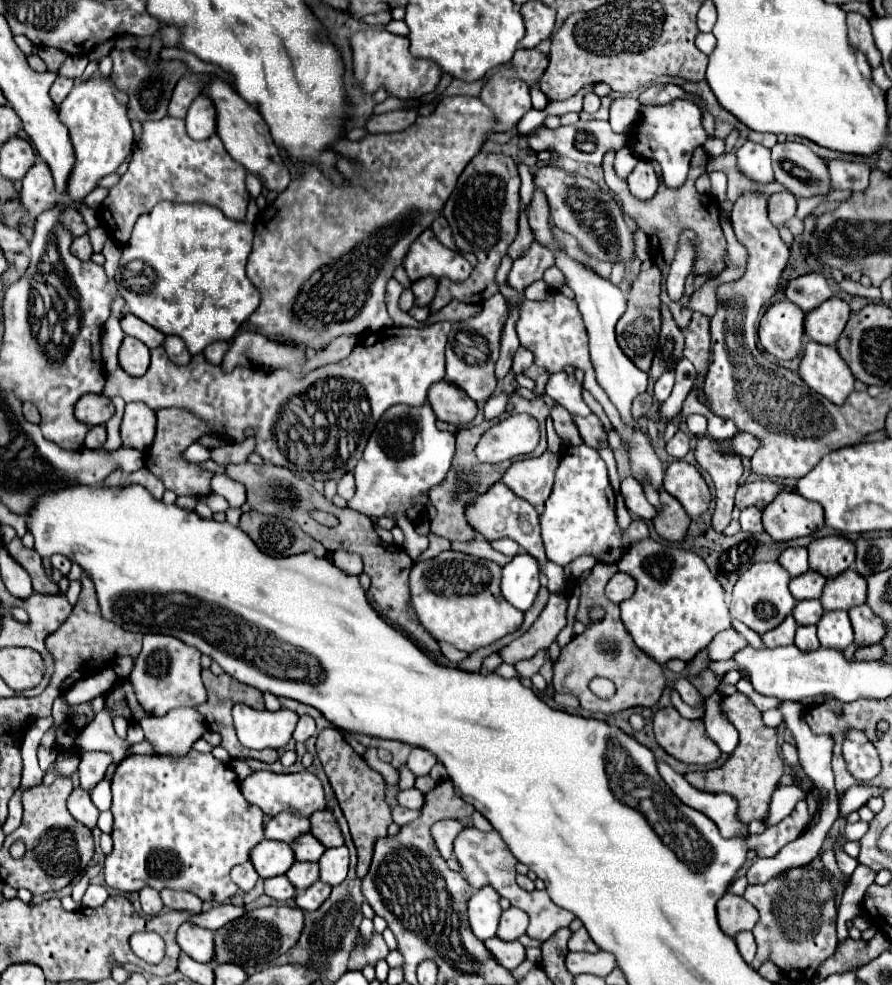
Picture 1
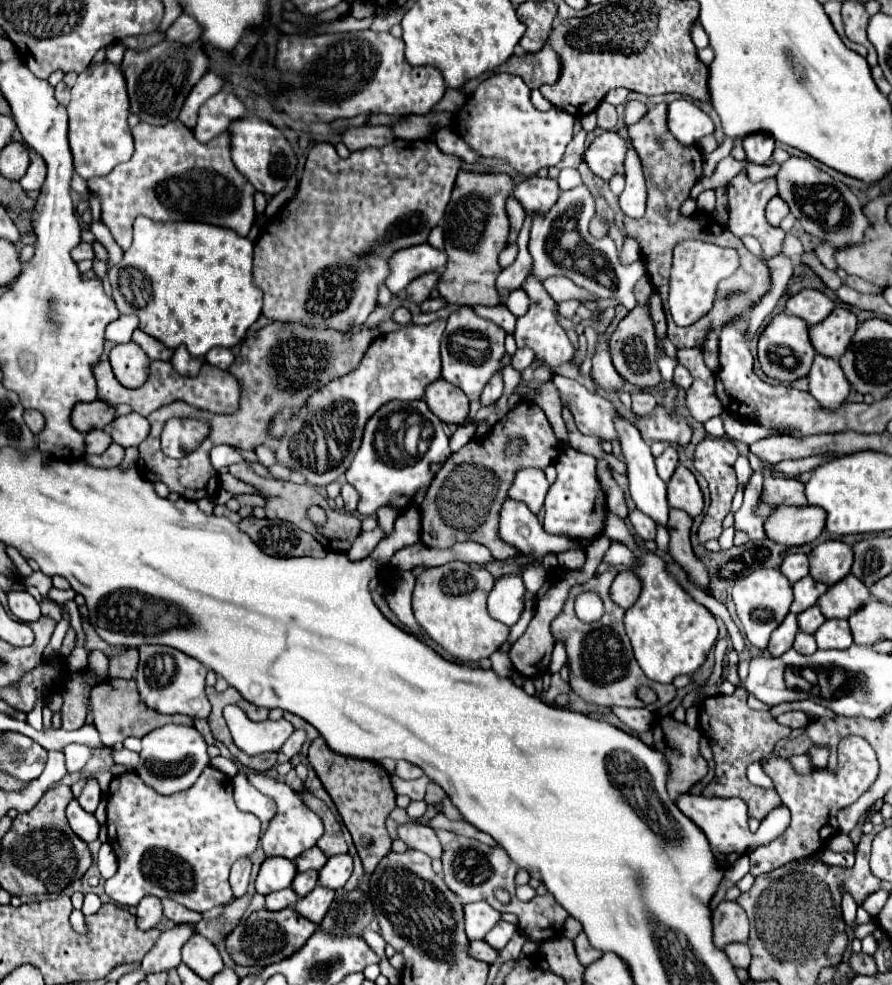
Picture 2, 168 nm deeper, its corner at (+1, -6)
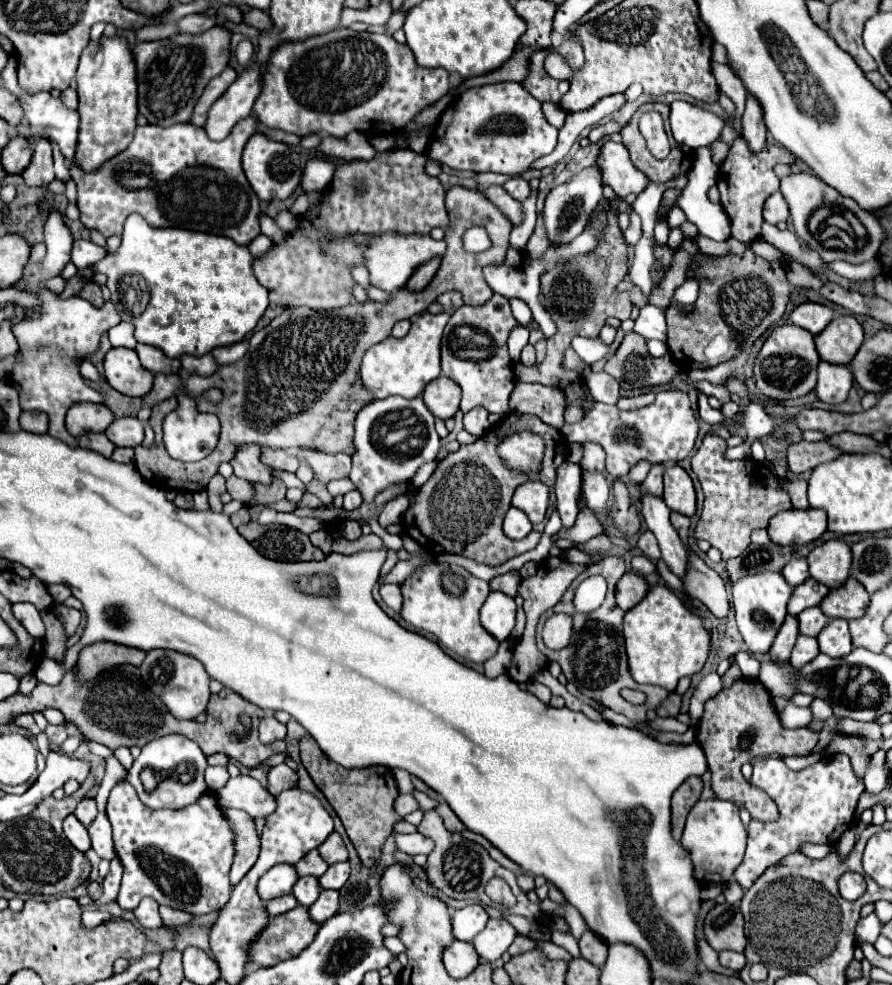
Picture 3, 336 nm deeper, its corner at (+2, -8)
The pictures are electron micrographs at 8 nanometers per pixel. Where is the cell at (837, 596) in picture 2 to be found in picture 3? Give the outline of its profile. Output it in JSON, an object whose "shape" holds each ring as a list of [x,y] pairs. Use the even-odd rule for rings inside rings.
{"shape":[[[849,577],[841,587],[831,589],[829,595],[821,601],[821,611],[829,619],[859,619],[865,615],[869,605],[869,593],[857,579]]]}

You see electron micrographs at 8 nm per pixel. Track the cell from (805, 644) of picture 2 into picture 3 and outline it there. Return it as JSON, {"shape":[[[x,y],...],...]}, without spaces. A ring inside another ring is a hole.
{"shape":[[[799,635],[795,647],[793,647],[793,653],[791,653],[791,659],[789,663],[797,669],[801,669],[803,665],[811,663],[815,657],[819,655],[819,645],[817,645],[817,639],[809,639],[805,635]]]}

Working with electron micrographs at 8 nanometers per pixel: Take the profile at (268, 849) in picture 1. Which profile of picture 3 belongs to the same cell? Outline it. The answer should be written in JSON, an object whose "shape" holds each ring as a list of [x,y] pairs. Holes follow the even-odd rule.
{"shape":[[[275,865],[259,879],[259,897],[263,901],[291,893],[299,875],[293,865]]]}

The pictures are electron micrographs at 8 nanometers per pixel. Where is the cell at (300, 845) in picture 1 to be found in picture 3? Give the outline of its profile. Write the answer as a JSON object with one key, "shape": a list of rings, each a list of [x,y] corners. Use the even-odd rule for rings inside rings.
{"shape":[[[311,851],[309,855],[305,855],[305,859],[301,859],[295,869],[299,875],[313,875],[313,877],[319,877],[329,865],[321,859],[319,851]]]}

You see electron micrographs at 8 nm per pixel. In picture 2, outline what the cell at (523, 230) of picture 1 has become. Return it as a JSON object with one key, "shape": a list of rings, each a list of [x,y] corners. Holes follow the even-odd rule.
{"shape":[[[510,197],[508,199],[508,217],[510,217],[510,239],[508,239],[508,245],[512,245],[512,243],[516,243],[516,239],[518,239],[518,233],[520,233],[520,229],[522,229],[522,223],[524,223],[524,217],[526,217],[526,211],[522,209],[522,205],[514,199],[514,197]]]}

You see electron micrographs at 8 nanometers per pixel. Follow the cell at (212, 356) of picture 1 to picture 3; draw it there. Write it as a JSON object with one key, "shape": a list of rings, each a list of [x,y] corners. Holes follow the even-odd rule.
{"shape":[[[241,341],[241,343],[233,343],[229,347],[221,347],[217,351],[211,351],[211,353],[219,365],[225,365],[225,363],[235,363],[237,359],[241,359],[245,355],[247,347],[249,347],[249,341]]]}

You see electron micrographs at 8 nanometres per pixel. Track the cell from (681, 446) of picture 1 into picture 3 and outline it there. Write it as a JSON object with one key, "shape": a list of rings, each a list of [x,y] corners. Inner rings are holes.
{"shape":[[[663,465],[661,467],[651,467],[647,479],[641,483],[641,497],[643,495],[653,495],[653,497],[661,497],[663,495],[663,483],[661,483],[663,471],[665,471]]]}

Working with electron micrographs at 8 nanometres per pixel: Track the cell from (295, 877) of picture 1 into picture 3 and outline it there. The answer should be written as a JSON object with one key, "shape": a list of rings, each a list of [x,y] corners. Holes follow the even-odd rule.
{"shape":[[[299,877],[299,881],[293,887],[293,895],[303,907],[311,907],[319,897],[319,893],[321,893],[321,885],[317,877]]]}

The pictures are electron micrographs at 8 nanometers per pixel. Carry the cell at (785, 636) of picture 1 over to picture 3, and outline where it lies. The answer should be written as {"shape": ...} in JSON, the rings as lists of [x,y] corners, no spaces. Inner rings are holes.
{"shape":[[[787,615],[785,623],[781,625],[781,629],[779,629],[777,637],[775,637],[775,643],[773,643],[771,651],[769,651],[771,659],[777,661],[777,663],[789,661],[791,649],[793,649],[797,637],[799,637],[799,621],[797,621],[797,617]]]}

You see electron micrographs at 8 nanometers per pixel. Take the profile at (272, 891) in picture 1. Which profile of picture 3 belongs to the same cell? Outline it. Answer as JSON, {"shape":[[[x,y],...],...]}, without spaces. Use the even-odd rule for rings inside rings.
{"shape":[[[289,893],[289,895],[283,895],[283,897],[277,897],[277,899],[267,901],[267,911],[269,911],[271,917],[277,917],[277,915],[283,915],[283,913],[295,909],[297,905],[299,905],[297,899]]]}

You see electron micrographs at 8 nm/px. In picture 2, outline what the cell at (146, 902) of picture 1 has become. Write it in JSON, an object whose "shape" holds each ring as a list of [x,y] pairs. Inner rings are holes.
{"shape":[[[144,897],[140,903],[138,903],[138,927],[142,931],[146,929],[152,929],[158,925],[158,921],[162,919],[162,905],[160,905],[160,899],[158,897]]]}

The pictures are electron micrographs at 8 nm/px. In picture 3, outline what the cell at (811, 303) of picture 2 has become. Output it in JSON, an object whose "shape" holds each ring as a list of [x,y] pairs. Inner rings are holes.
{"shape":[[[803,303],[789,315],[789,323],[807,329],[811,335],[819,335],[833,319],[833,309],[817,303]]]}

